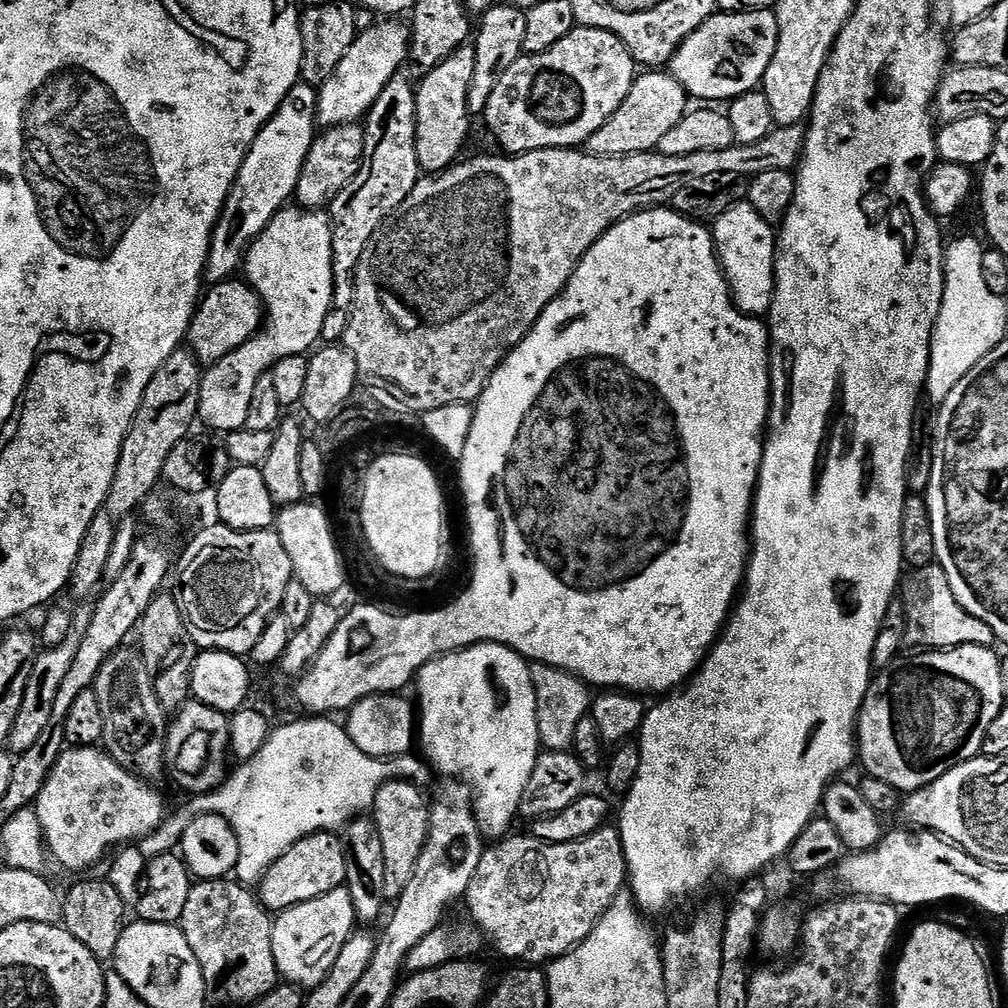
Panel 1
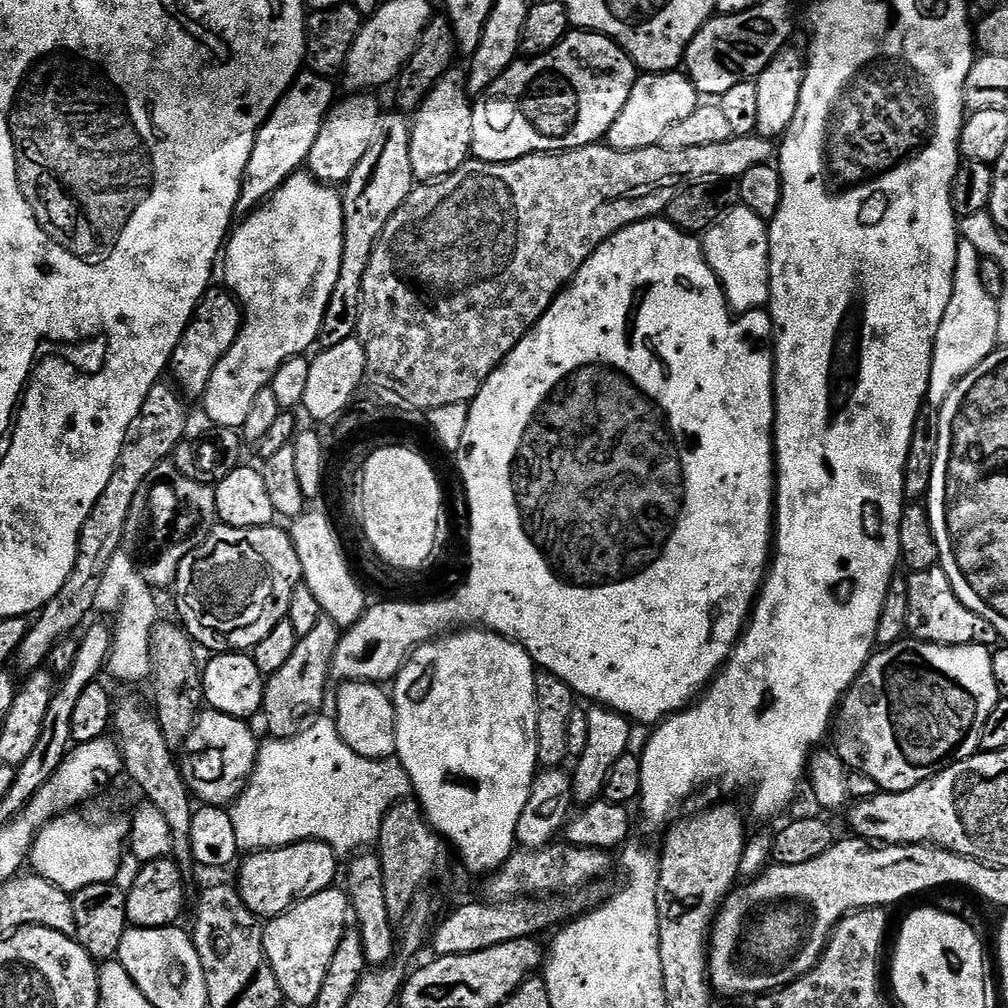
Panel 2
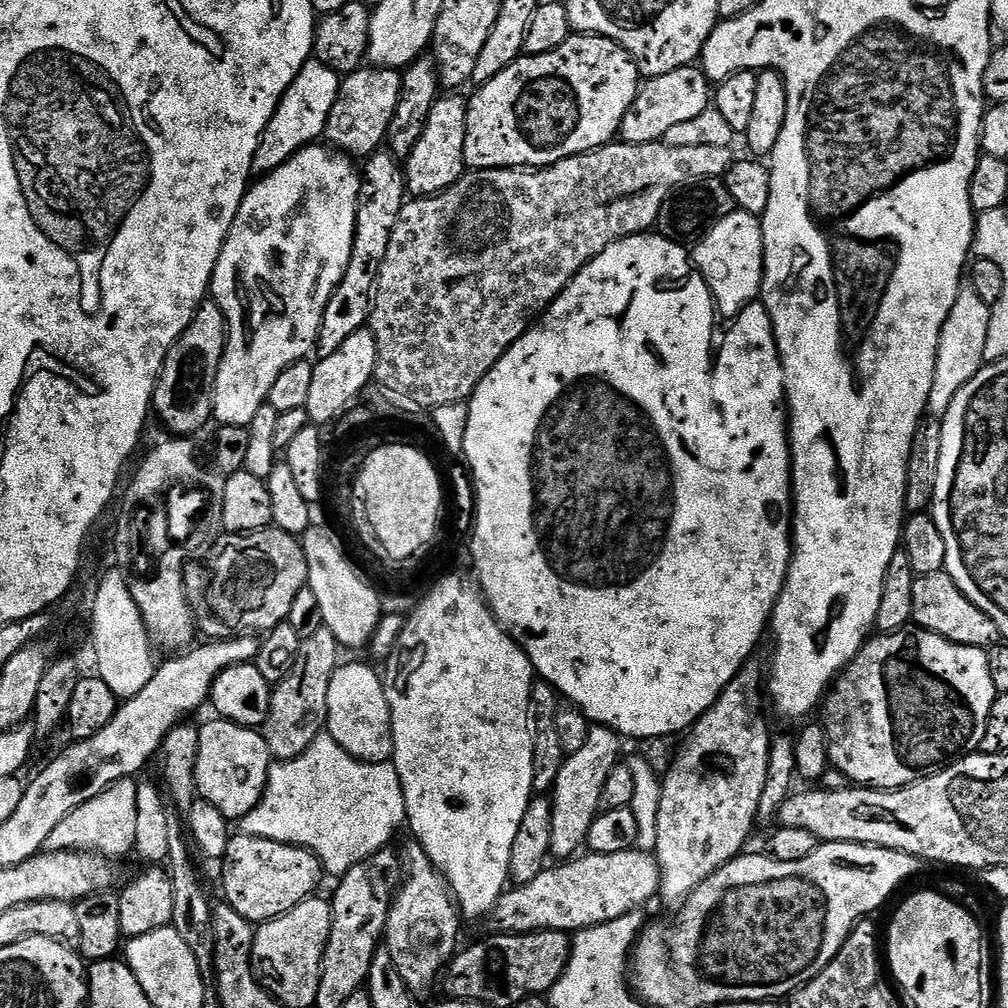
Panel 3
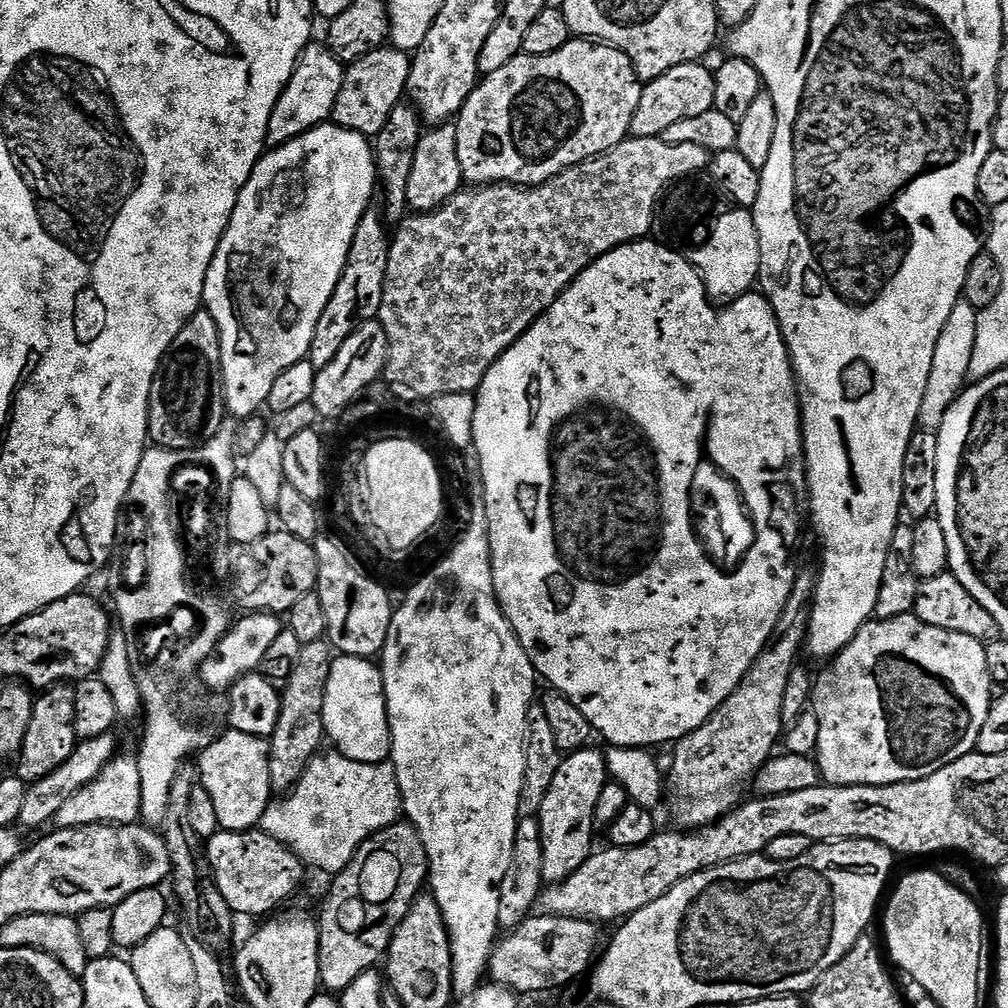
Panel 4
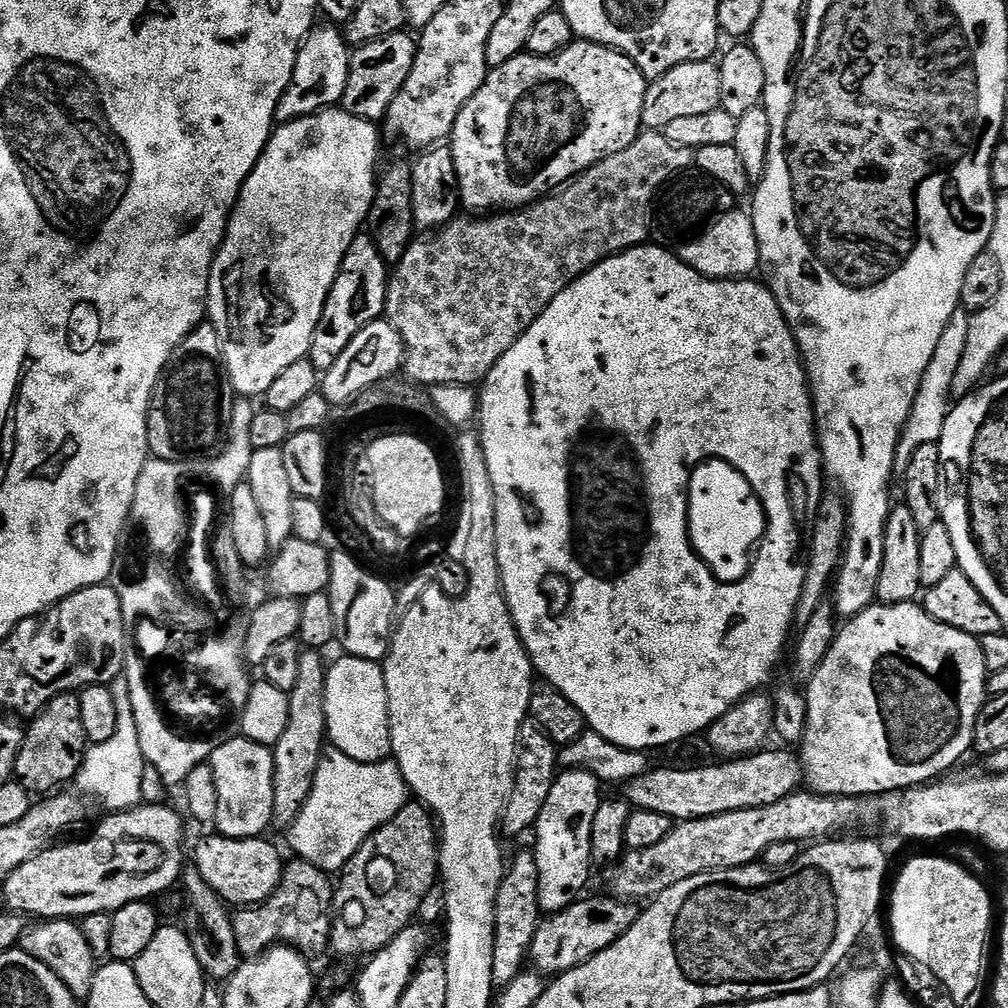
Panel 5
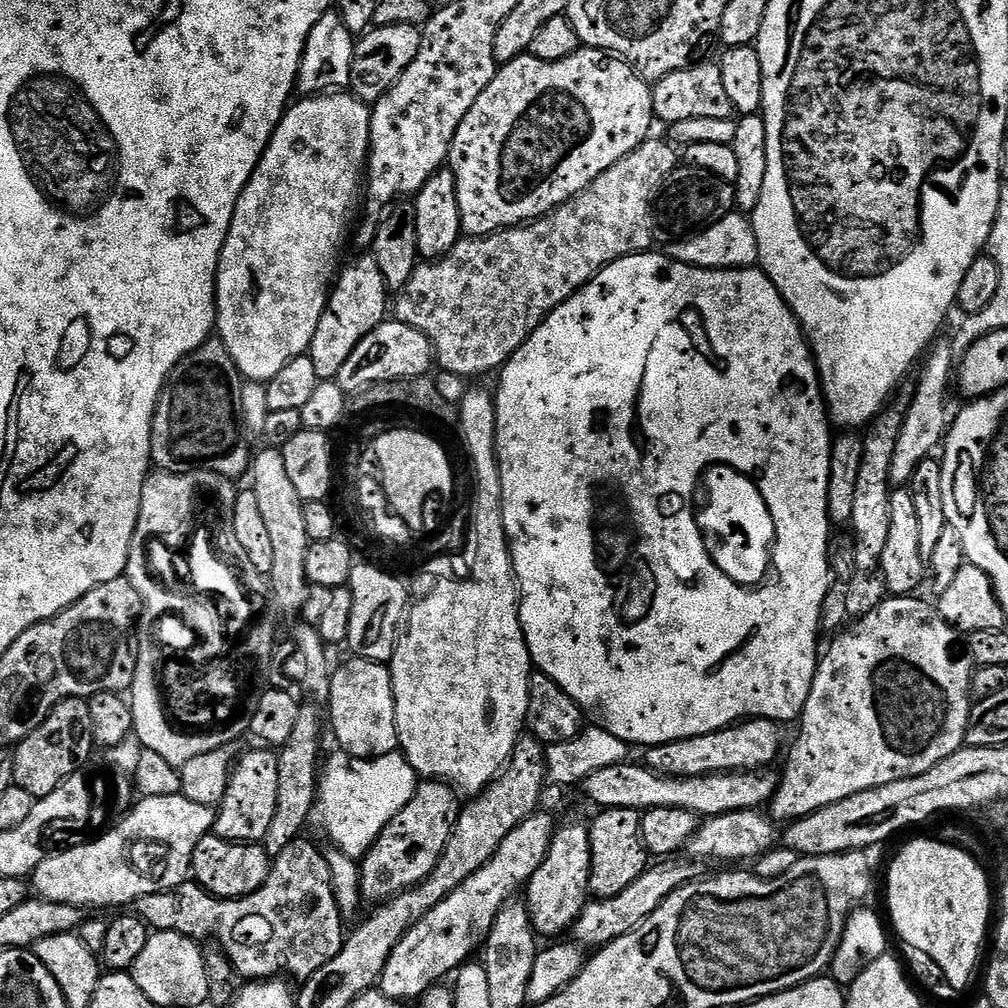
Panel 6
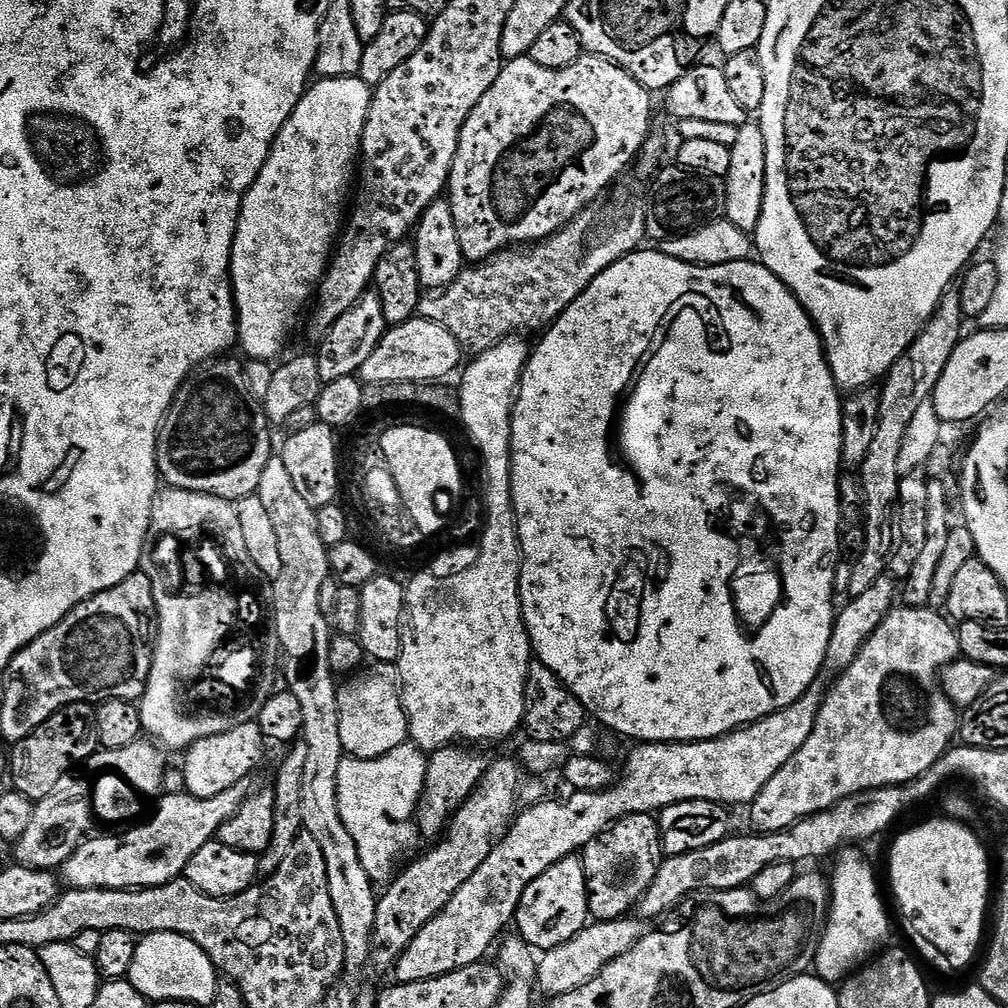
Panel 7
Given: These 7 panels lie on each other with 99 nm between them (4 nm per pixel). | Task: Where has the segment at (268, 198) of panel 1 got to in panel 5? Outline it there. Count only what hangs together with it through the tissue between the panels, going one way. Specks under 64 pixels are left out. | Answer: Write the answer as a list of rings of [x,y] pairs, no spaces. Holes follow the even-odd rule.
[[[317,23],[310,29],[300,44],[292,81],[276,107],[276,120],[280,124],[288,124],[291,120],[321,112],[323,108],[339,105],[344,99],[348,67],[352,61],[350,45],[335,23],[323,23]]]

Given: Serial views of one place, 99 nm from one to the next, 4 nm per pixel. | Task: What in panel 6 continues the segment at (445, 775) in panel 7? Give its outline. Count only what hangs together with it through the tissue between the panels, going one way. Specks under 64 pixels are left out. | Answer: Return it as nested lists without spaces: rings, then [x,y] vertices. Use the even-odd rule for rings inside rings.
[[[417,783],[414,794],[378,834],[372,848],[359,861],[360,895],[365,901],[383,902],[422,883],[438,866],[452,828],[462,811],[462,800],[451,784]]]

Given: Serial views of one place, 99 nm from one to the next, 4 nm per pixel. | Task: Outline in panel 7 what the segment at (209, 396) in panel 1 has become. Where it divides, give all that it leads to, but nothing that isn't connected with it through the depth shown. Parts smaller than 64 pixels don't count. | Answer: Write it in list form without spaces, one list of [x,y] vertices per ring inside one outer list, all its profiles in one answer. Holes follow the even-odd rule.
[[[359,76],[317,79],[305,91],[298,106],[294,106],[290,118],[276,136],[258,178],[244,195],[232,243],[230,271],[232,297],[236,300],[238,348],[245,352],[244,356],[249,360],[272,362],[277,359],[275,356],[283,350],[304,303],[307,300],[309,303],[320,287],[320,279],[324,277],[328,261],[334,255],[346,220],[346,205],[354,188],[354,173],[358,168],[360,143],[373,91],[373,85]]]

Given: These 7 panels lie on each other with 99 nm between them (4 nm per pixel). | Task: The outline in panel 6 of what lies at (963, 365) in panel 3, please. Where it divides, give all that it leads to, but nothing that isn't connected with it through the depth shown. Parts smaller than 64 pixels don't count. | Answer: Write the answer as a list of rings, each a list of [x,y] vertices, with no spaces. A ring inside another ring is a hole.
[[[940,338],[933,343],[930,351],[927,353],[926,361],[928,365],[924,368],[924,373],[920,376],[920,381],[915,381],[912,401],[908,407],[907,414],[904,415],[902,422],[902,434],[898,434],[898,446],[894,446],[894,458],[890,461],[890,482],[894,486],[908,486],[912,483],[914,470],[924,460],[933,455],[932,452],[941,447],[942,441],[946,435],[946,420],[944,424],[944,399],[948,396],[948,379],[954,376],[954,357],[952,355],[952,342],[948,338]]]

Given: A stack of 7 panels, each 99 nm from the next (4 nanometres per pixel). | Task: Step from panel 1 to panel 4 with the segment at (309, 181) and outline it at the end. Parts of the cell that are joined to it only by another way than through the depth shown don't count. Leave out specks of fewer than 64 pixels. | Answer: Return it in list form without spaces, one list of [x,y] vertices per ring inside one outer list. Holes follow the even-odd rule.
[[[385,46],[358,58],[344,69],[342,90],[338,90],[338,102],[334,102],[331,119],[346,130],[375,138],[390,122],[390,110],[398,106],[408,90],[408,79],[412,62],[409,53],[400,52],[391,46]]]

